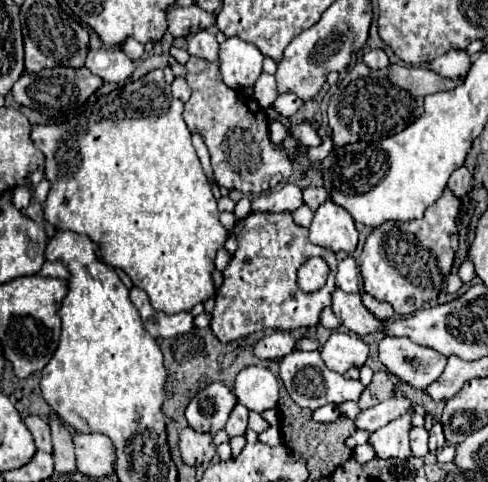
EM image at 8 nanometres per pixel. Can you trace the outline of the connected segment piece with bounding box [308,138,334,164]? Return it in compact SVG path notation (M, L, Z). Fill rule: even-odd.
M326 138L320 146L316 146L316 148L310 148L308 150L308 158L310 158L310 162L314 162L314 164L318 164L318 162L322 162L326 156L328 156L328 152L332 150L334 146L332 146L332 140L330 138Z

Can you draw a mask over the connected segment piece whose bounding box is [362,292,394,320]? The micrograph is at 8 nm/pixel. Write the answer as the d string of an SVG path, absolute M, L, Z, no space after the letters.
M362 294L362 302L364 302L364 306L376 316L376 318L380 318L380 320L390 320L392 316L394 316L394 308L388 304L388 302L380 302L380 300L376 300L374 296L370 296L370 294Z

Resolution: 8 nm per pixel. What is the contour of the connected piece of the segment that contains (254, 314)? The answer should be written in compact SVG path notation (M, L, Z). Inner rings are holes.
M252 212L236 222L234 234L238 236L238 250L224 270L224 282L216 292L214 336L220 342L232 342L264 328L294 330L316 326L322 308L332 304L332 292L336 290L338 262L334 252L312 244L308 240L308 228L294 224L290 212ZM310 256L324 258L330 274L318 292L306 294L298 292L296 272Z

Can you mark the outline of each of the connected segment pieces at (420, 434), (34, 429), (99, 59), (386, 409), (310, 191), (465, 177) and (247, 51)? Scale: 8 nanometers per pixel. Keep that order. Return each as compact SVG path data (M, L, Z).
M412 428L410 430L410 450L412 450L412 456L426 456L428 454L426 428Z
M28 416L28 418L24 418L24 424L32 432L36 448L52 454L52 440L50 440L50 426L48 426L48 422L44 422L40 416Z
M100 48L100 50L90 50L86 54L86 64L84 64L92 74L100 76L105 82L123 84L132 72L134 72L134 62L118 48Z
M396 396L396 398L388 398L368 410L360 410L360 414L354 418L354 426L366 432L374 432L382 426L386 426L390 420L398 418L402 412L406 412L408 408L414 408L417 414L425 417L426 411L422 406L410 402L408 398Z
M306 188L304 190L304 202L310 210L318 210L320 204L324 204L326 200L330 200L330 194L326 192L326 188Z
M466 164L452 172L452 176L450 176L450 180L448 180L448 186L450 186L450 190L452 190L458 198L462 198L462 196L472 188L472 174L470 174L470 170L466 168Z
M234 36L220 44L220 72L224 84L230 88L254 86L262 74L262 62L264 54L250 42Z

